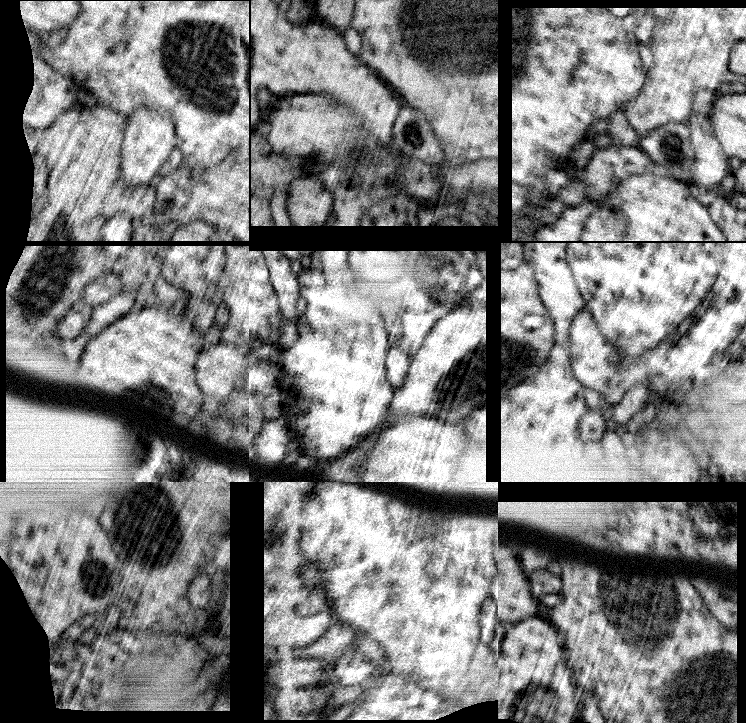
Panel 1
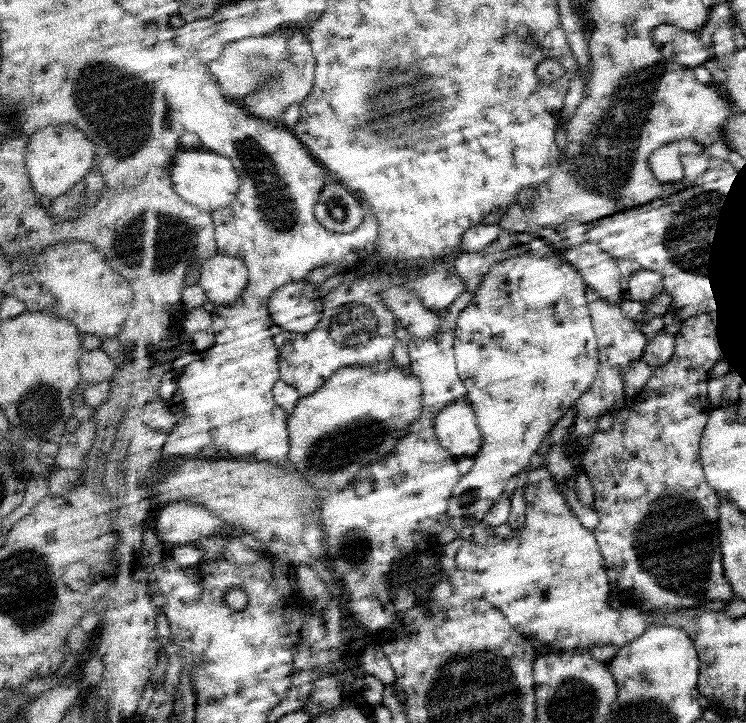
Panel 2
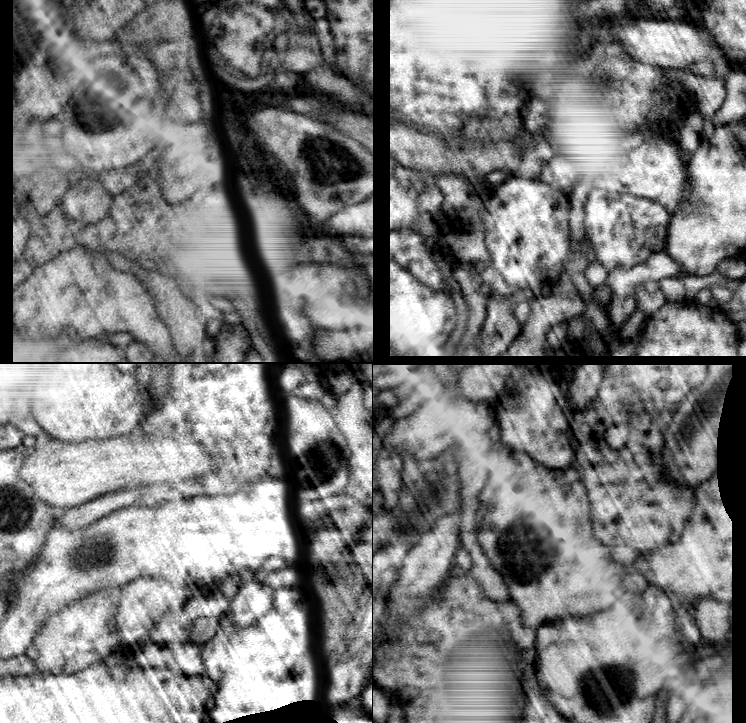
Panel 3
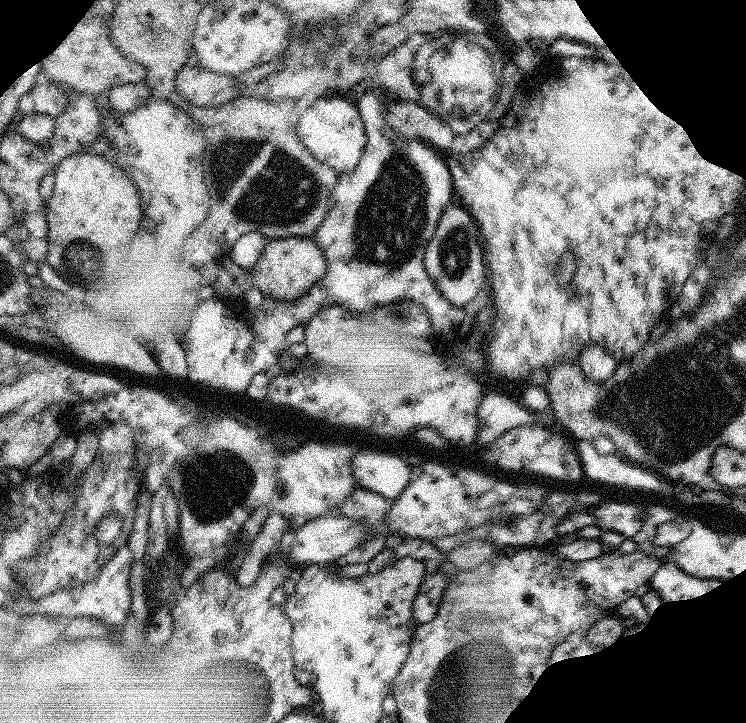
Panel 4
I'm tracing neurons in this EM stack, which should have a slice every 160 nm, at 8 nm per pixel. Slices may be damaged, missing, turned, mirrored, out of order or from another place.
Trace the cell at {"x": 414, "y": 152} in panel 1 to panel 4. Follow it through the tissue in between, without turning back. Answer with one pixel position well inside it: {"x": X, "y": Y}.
{"x": 457, "y": 262}

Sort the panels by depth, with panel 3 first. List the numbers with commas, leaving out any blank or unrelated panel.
3, 4, 2, 1

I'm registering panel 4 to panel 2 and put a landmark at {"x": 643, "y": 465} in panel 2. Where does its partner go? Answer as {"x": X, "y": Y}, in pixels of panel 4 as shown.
{"x": 501, "y": 608}

